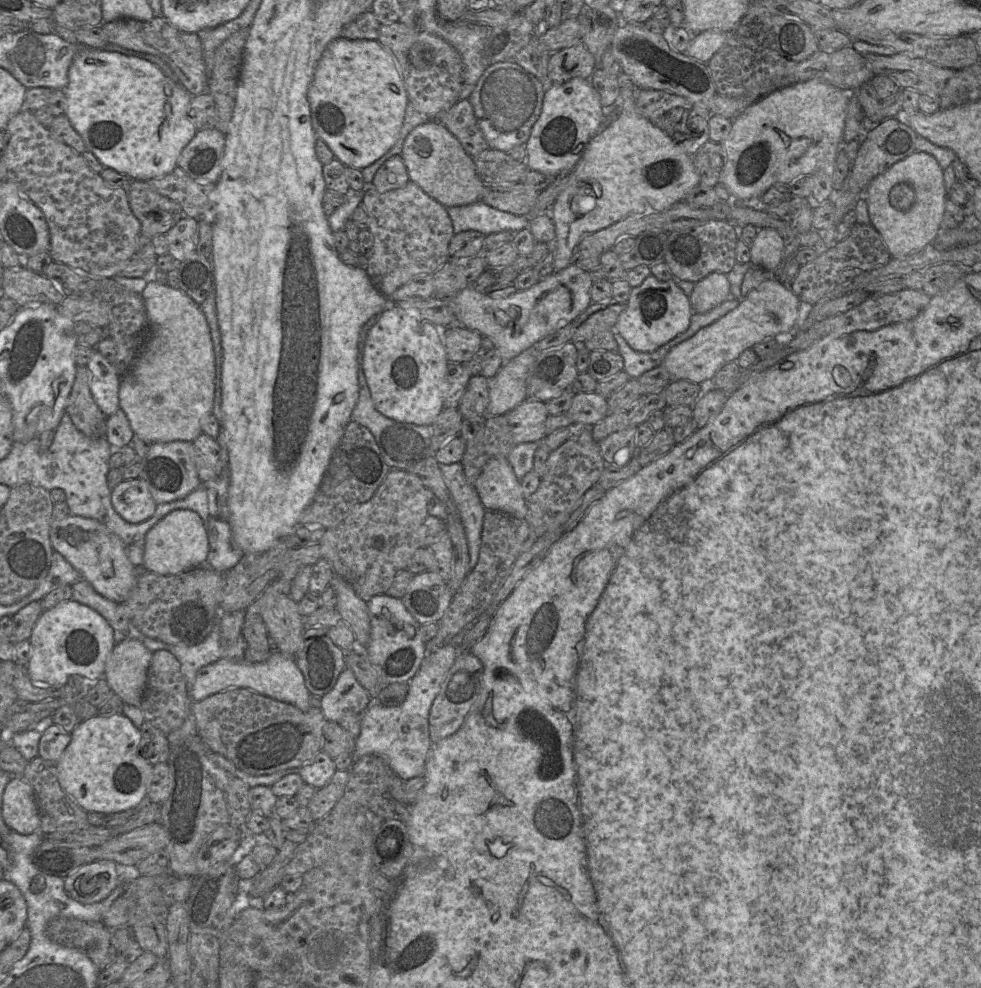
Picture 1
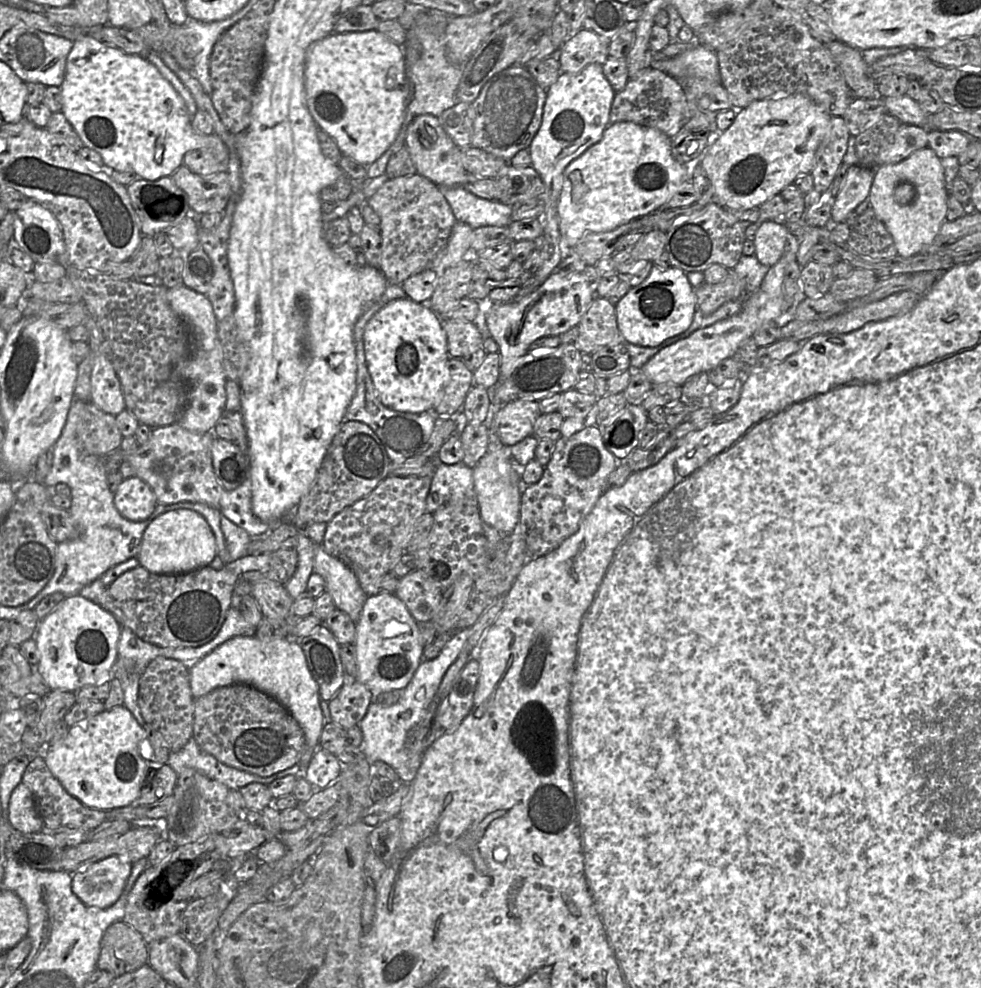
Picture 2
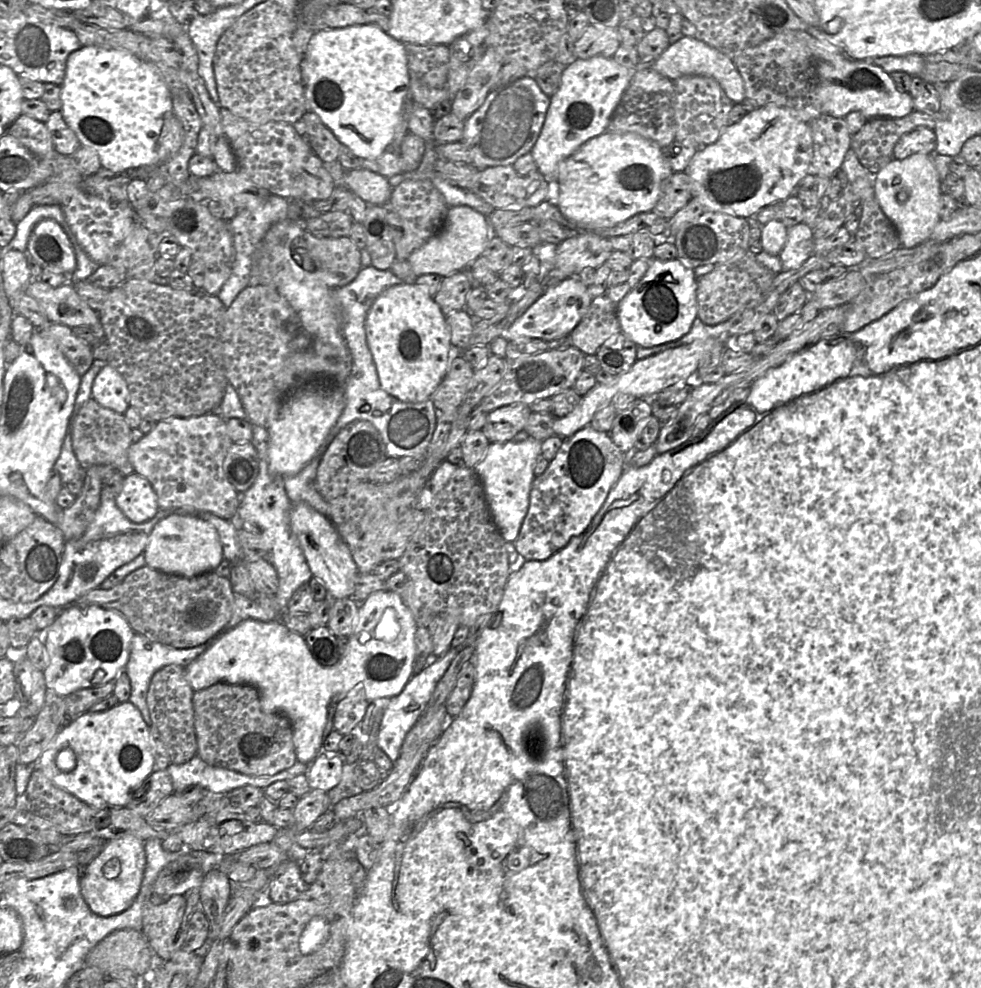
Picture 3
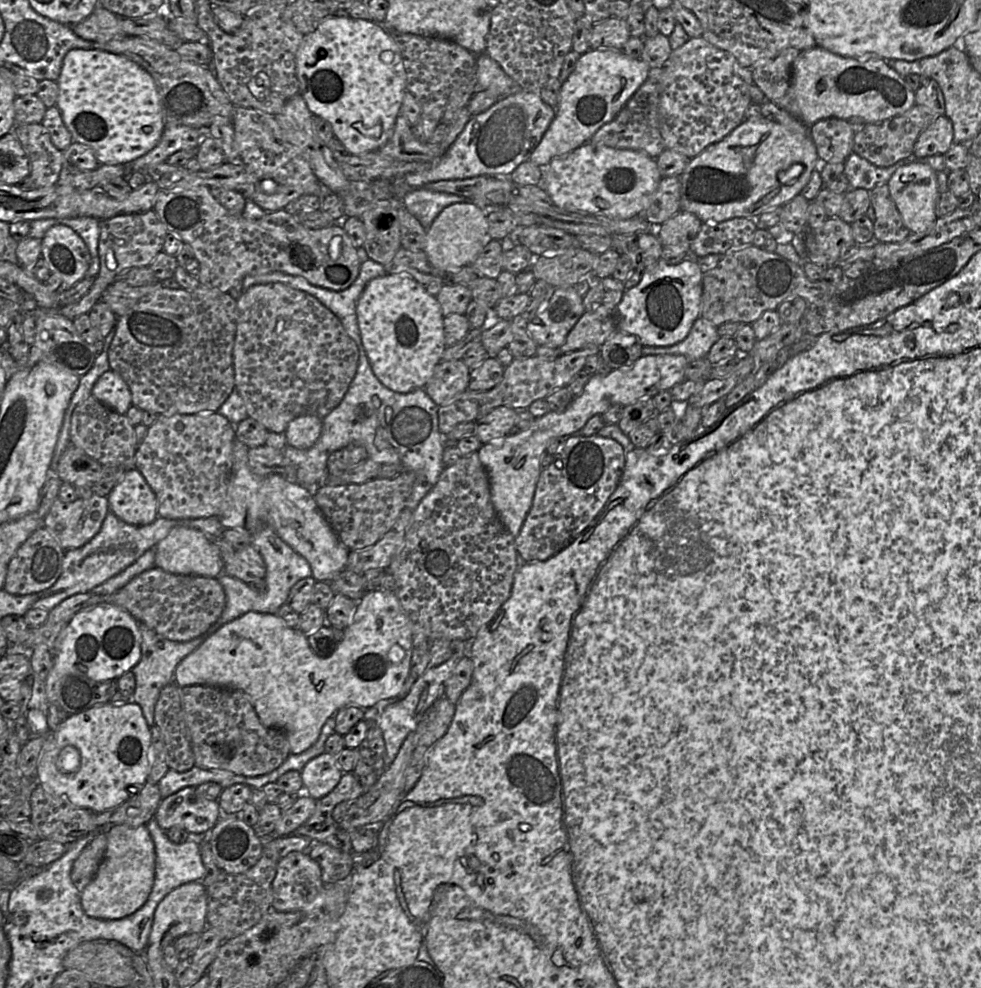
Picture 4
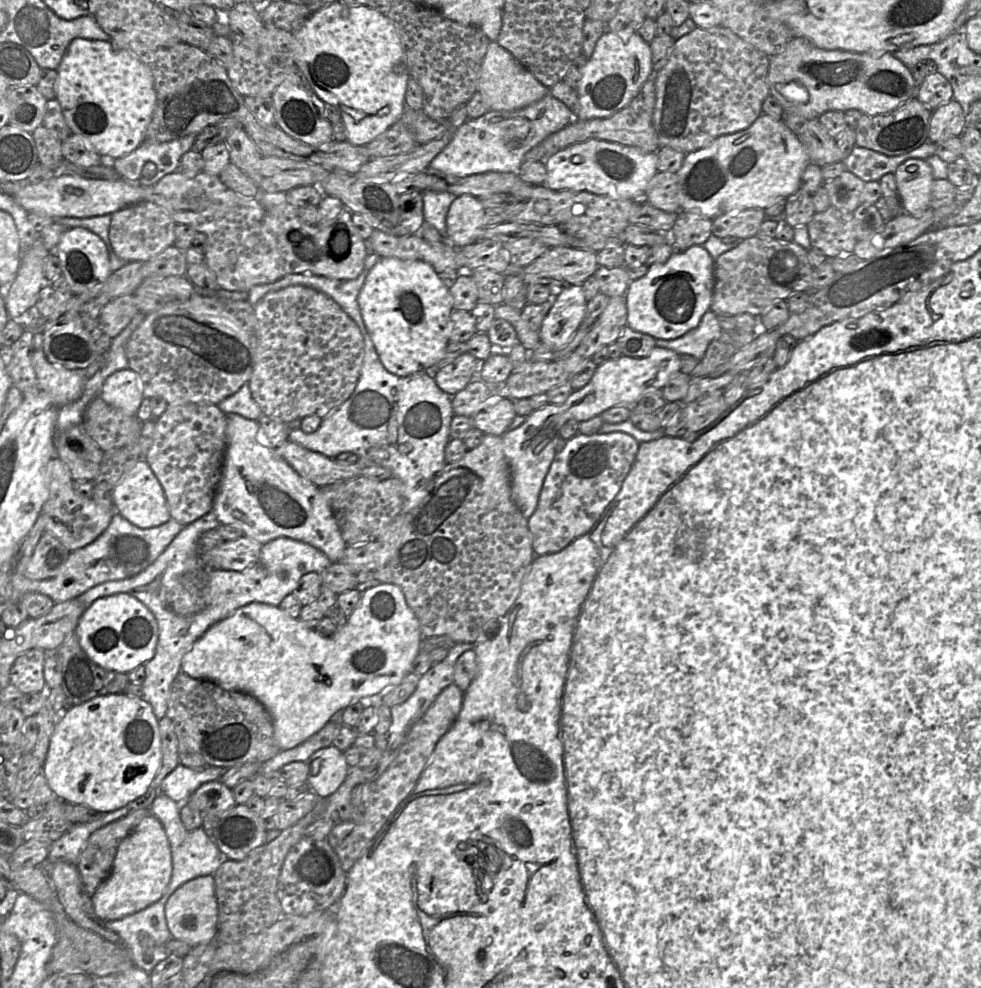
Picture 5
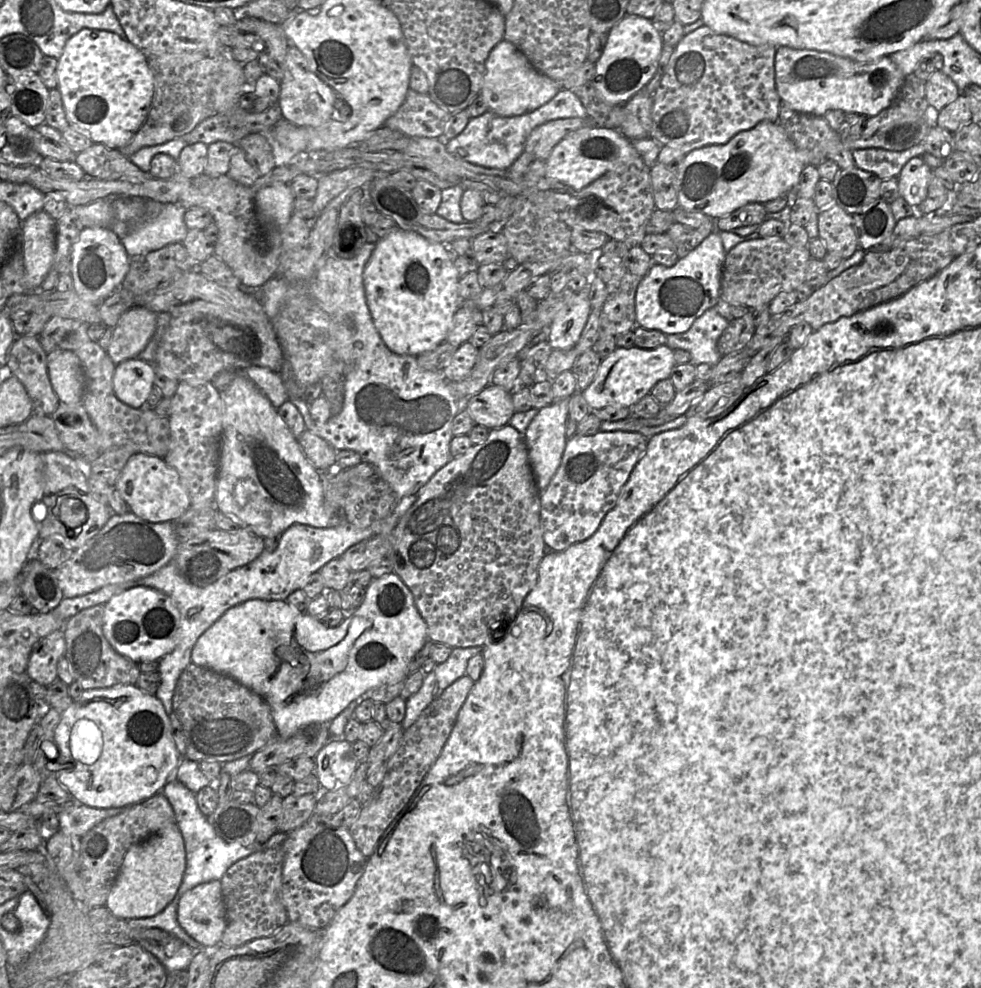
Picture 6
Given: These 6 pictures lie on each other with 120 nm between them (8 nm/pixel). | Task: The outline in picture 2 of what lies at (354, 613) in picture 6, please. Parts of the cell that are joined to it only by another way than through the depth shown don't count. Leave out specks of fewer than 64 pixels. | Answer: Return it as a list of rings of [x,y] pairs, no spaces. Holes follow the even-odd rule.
[[[396,594],[368,596],[358,622],[354,640],[357,657],[355,680],[372,692],[404,689],[423,660],[423,646],[417,622]],[[255,636],[233,637],[196,663],[189,670],[189,681],[194,699],[219,687],[249,684],[282,704],[304,733],[305,749],[297,764],[301,771],[320,748],[319,740],[324,724],[319,687],[308,670],[302,648],[291,636],[273,640],[260,640]]]

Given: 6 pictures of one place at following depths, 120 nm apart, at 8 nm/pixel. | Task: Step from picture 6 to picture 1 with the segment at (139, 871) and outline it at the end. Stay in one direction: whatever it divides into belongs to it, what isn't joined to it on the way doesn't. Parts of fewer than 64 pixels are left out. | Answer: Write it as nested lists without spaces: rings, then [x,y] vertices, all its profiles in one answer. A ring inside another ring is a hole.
[[[111,861],[85,864],[64,878],[66,894],[83,904],[103,901],[119,885],[116,863]]]

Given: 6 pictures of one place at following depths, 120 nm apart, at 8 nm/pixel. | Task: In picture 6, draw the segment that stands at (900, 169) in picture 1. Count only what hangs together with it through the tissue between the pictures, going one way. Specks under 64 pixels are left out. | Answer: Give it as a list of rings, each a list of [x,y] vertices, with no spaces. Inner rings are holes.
[[[921,156],[910,159],[897,176],[900,197],[917,208],[927,196],[932,174],[932,169]]]

